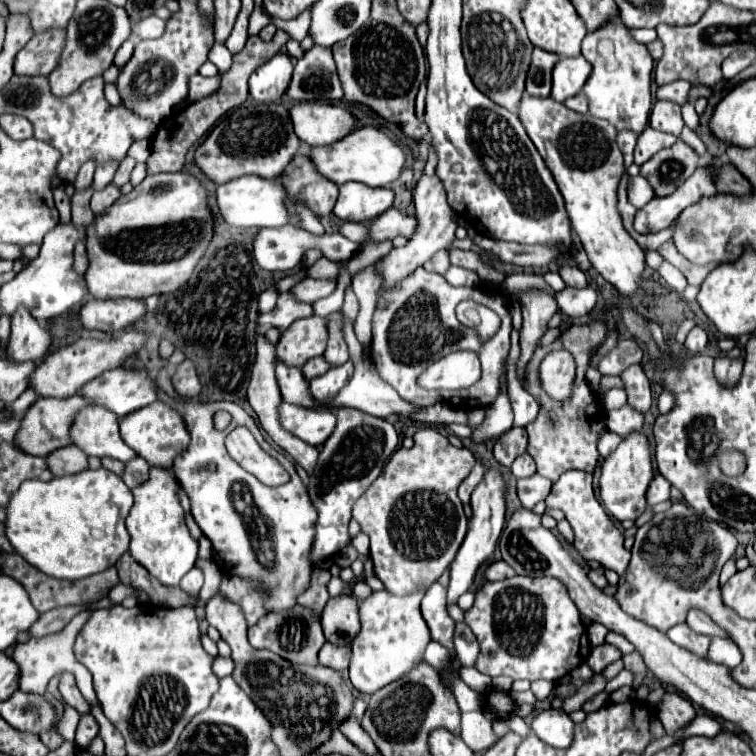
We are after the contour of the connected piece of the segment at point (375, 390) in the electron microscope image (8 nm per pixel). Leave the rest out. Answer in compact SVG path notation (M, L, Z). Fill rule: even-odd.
M345 320L345 340L349 344L349 358L353 360L355 364L355 374L351 378L351 382L337 394L337 398L333 398L333 402L327 402L329 408L343 408L343 406L349 406L349 408L357 408L361 412L367 412L367 414L373 414L373 416L379 416L379 418L387 418L389 414L399 414L399 416L405 416L405 418L411 418L413 412L421 410L423 406L417 406L413 402L405 402L403 398L399 398L399 394L385 382L379 378L373 362L369 358L363 358L363 346L361 342L357 340L355 332L353 332L353 326L349 320Z

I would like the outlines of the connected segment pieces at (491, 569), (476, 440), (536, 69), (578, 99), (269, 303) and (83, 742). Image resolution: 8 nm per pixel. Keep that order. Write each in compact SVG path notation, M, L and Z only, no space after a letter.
M497 560L497 562L491 562L487 566L485 576L487 576L487 580L505 580L505 578L513 578L515 572L513 572L513 568L507 562Z
M503 378L503 392L493 402L493 406L485 408L485 420L473 430L471 444L483 444L487 440L499 438L503 432L507 432L513 426L513 412L507 398L507 380Z
M541 48L533 50L533 62L527 74L527 92L531 96L545 98L551 92L551 70L557 64L559 56L545 52Z
M577 94L577 96L569 98L569 100L565 102L565 106L567 106L567 108L571 108L571 110L575 110L575 112L587 112L589 102L585 100L585 94Z
M267 288L267 290L259 296L259 312L269 312L269 310L273 310L273 306L275 306L275 302L277 302L277 296L279 296L277 288Z
M83 714L81 720L79 720L79 726L77 726L77 734L75 734L75 740L81 748L87 748L89 742L97 736L99 732L99 724L97 720L93 718L93 714Z

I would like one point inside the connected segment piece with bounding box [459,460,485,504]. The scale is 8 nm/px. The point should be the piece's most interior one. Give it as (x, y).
(476, 474)

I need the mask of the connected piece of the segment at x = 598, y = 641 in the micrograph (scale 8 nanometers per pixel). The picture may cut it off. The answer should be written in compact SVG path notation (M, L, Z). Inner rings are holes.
M593 622L587 629L587 635L592 646L598 646L605 642L605 636L607 635L608 629L600 624Z

